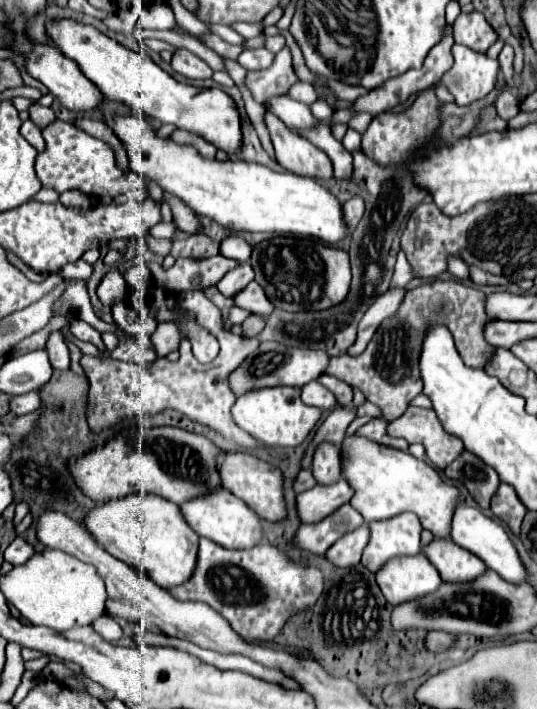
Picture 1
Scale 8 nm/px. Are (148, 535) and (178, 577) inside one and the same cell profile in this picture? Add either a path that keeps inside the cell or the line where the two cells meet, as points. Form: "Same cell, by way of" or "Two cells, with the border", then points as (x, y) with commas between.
Same cell, by way of (164, 555)

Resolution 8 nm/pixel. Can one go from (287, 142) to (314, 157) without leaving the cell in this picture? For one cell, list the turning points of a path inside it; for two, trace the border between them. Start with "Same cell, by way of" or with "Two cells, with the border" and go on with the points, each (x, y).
Same cell, by way of (312, 158)

